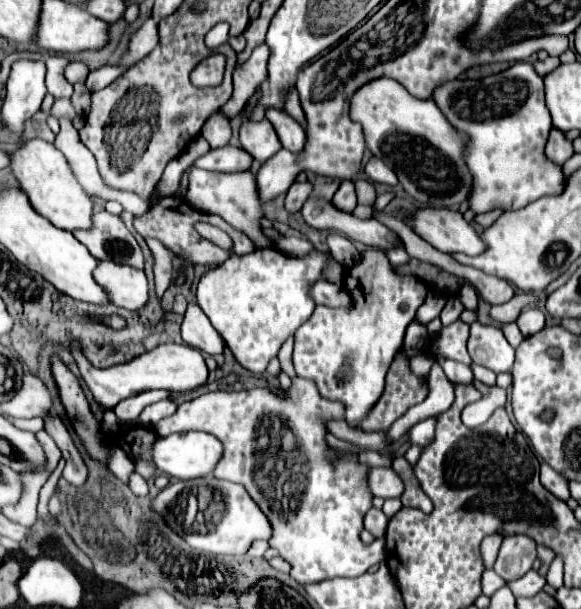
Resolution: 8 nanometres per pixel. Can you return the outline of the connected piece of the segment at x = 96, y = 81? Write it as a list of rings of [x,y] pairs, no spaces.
[[[101,66],[101,68],[97,68],[89,74],[85,84],[91,92],[95,92],[95,90],[101,90],[101,88],[109,86],[119,74],[123,74],[123,70],[119,66]]]

